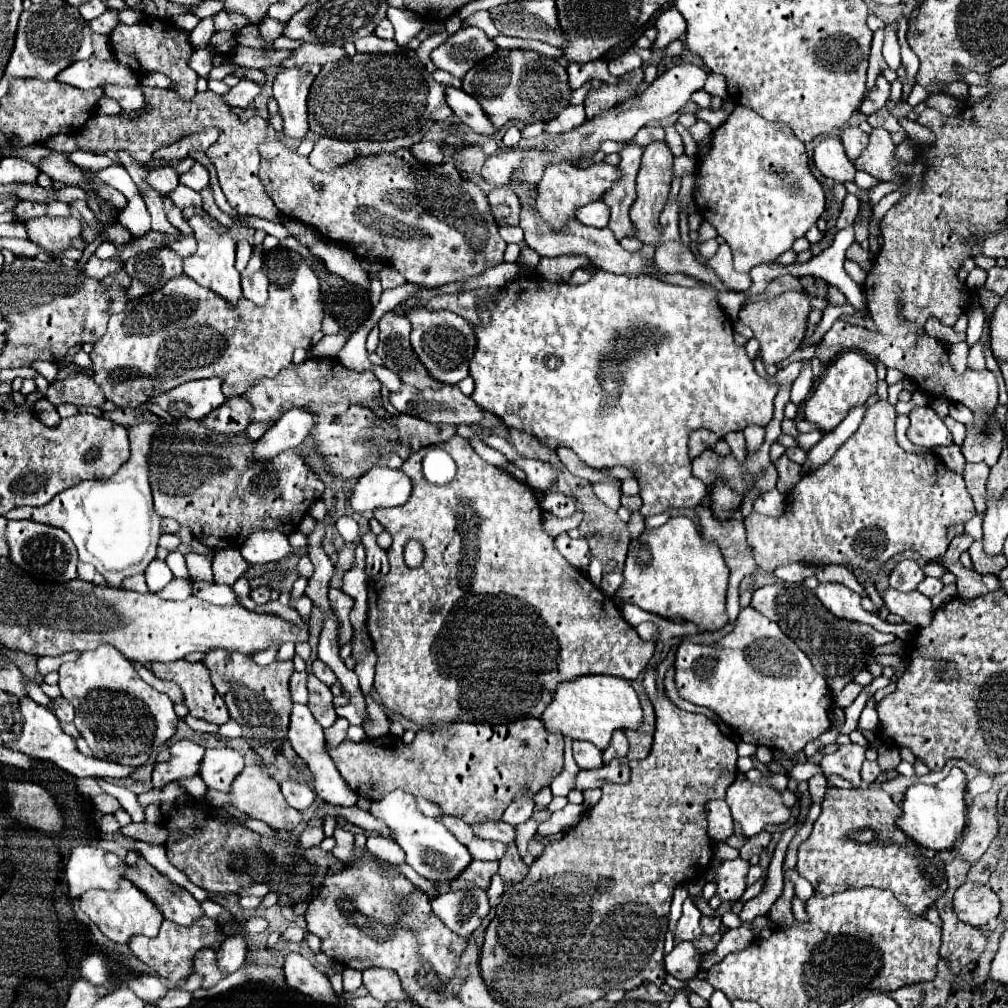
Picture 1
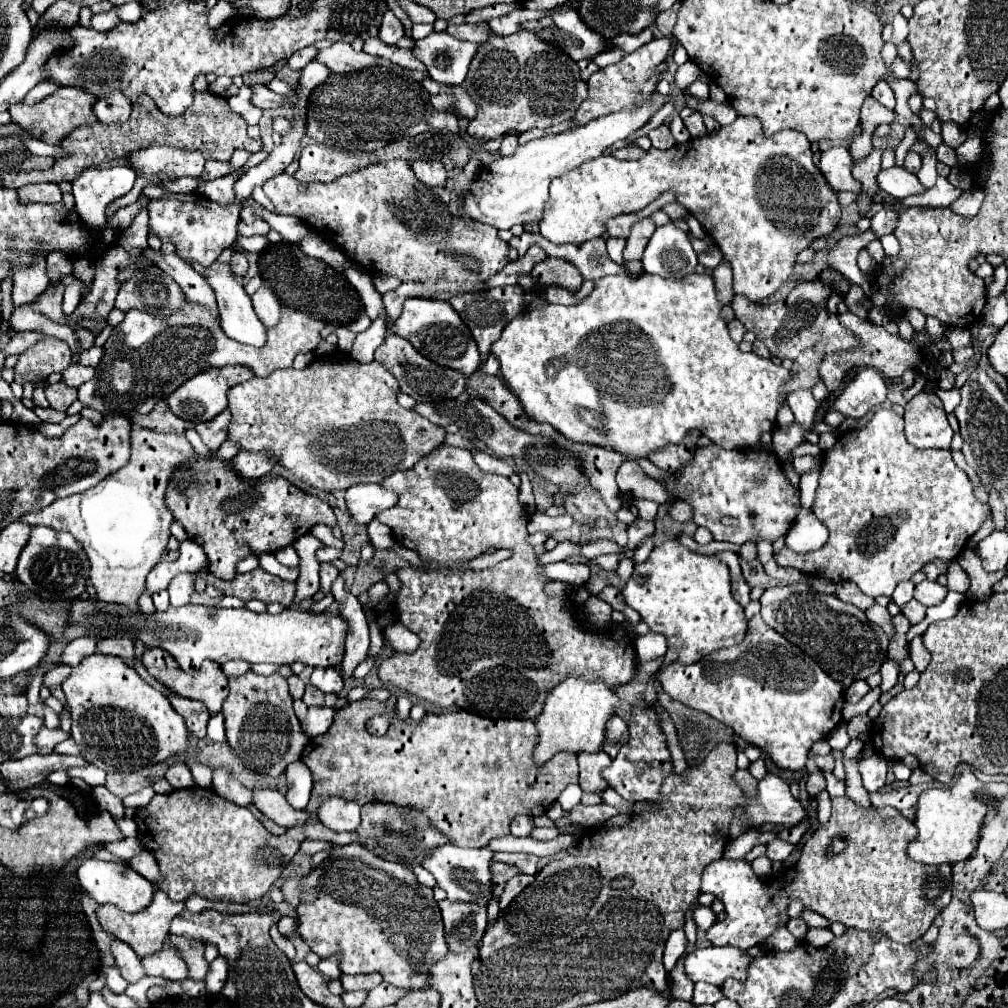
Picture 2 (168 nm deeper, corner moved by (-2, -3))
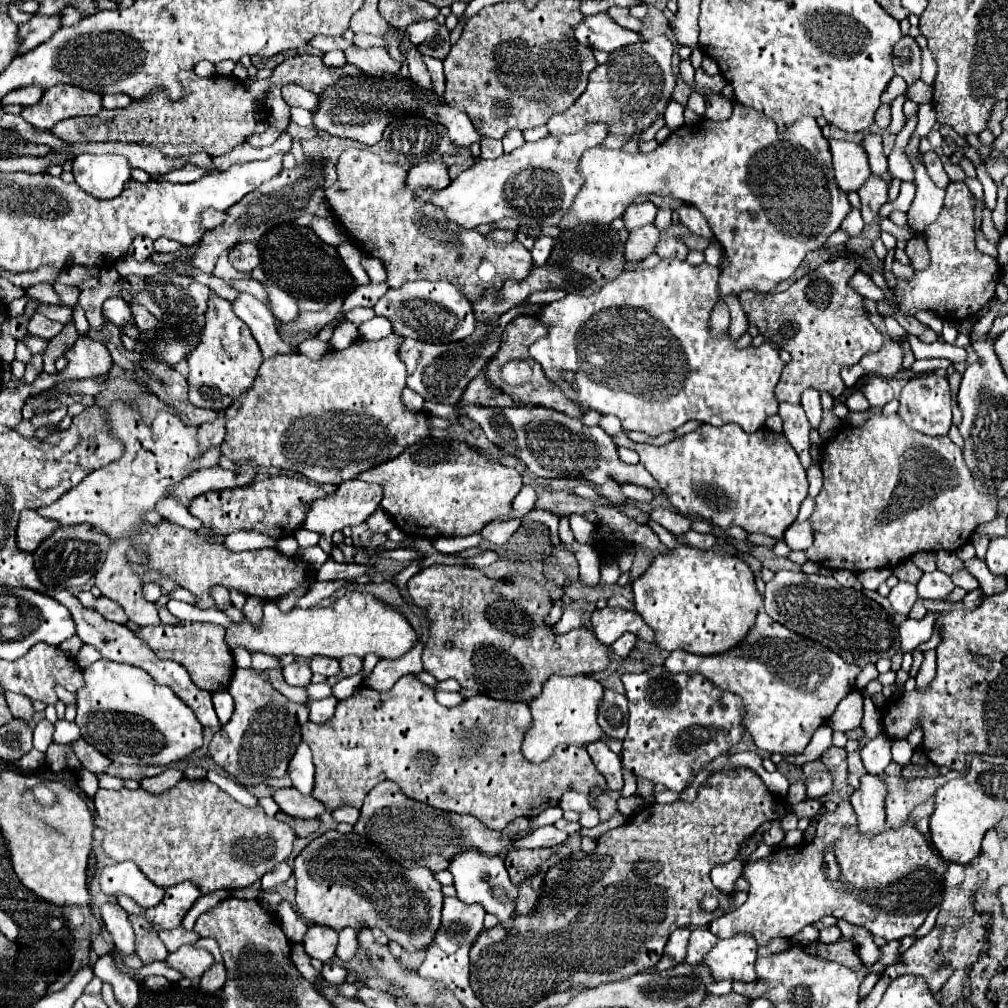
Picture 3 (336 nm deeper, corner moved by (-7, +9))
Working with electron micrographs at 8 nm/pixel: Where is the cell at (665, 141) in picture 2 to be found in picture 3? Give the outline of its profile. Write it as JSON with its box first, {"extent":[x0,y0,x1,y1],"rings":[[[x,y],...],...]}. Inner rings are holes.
{"extent":[664,100,684,130],"rings":[[[672,100],[672,102],[668,104],[668,108],[666,108],[664,118],[666,118],[666,126],[668,126],[670,130],[676,130],[676,128],[684,126],[684,106],[680,106],[678,102]]]}

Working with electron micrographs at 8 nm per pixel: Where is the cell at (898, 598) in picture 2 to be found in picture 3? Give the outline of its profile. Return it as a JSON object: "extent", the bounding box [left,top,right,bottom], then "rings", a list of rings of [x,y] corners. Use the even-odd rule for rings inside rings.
{"extent":[888,582,918,618],"rings":[[[898,582],[898,586],[894,586],[888,594],[888,600],[894,608],[894,612],[900,616],[900,618],[906,618],[910,608],[914,606],[918,594],[916,594],[916,586],[914,584],[908,584],[908,582]]]}

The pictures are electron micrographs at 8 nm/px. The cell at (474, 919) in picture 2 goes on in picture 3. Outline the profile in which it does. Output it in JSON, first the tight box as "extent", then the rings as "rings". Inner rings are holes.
{"extent":[434,898,486,952],"rings":[[[444,898],[442,924],[434,936],[434,944],[444,952],[454,952],[462,944],[472,944],[482,932],[486,912],[478,904],[464,904],[458,898]]]}

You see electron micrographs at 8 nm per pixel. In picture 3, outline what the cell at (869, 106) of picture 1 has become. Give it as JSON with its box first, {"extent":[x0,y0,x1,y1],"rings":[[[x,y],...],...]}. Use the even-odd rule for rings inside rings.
{"extent":[882,76,906,104],"rings":[[[894,76],[892,80],[890,80],[890,84],[888,84],[888,88],[886,88],[886,92],[882,94],[882,104],[890,104],[896,96],[900,96],[900,94],[904,94],[906,92],[906,82],[902,82],[902,78],[898,78],[898,76]]]}

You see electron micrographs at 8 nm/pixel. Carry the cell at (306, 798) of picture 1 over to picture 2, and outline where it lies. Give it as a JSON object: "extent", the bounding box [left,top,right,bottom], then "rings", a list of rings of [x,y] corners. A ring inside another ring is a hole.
{"extent":[285,760,313,810],"rings":[[[297,760],[297,762],[287,766],[285,774],[287,774],[287,786],[289,786],[289,790],[287,790],[289,804],[295,810],[305,810],[307,804],[309,804],[311,786],[313,786],[309,768],[301,760]]]}

